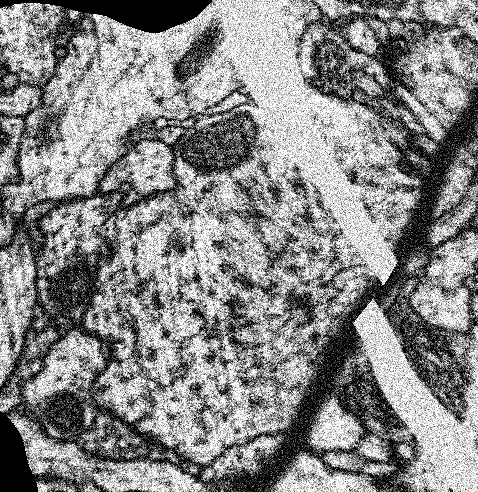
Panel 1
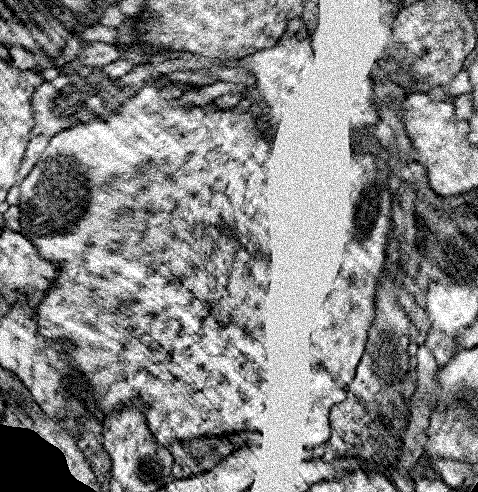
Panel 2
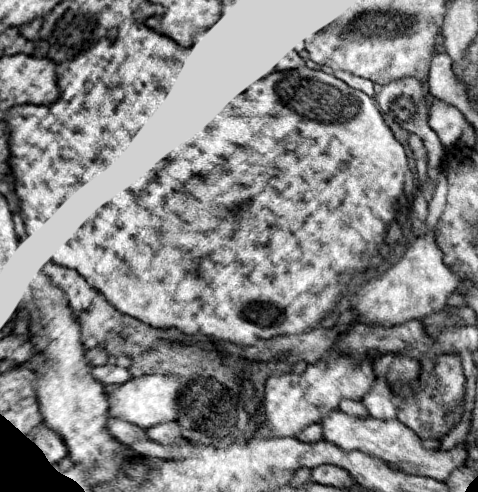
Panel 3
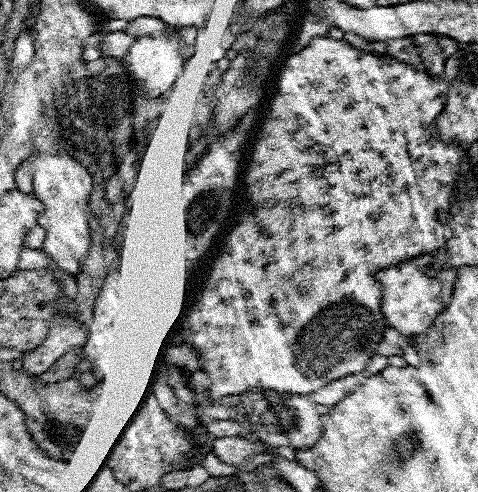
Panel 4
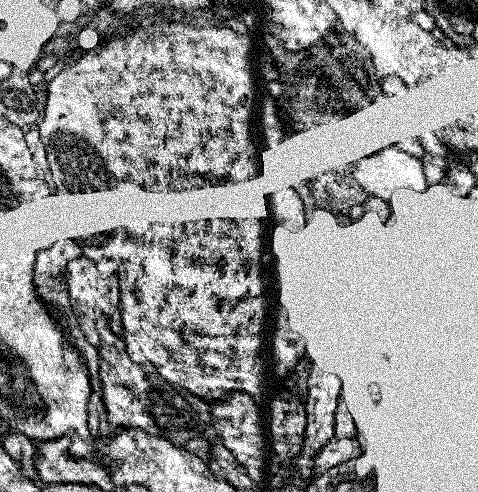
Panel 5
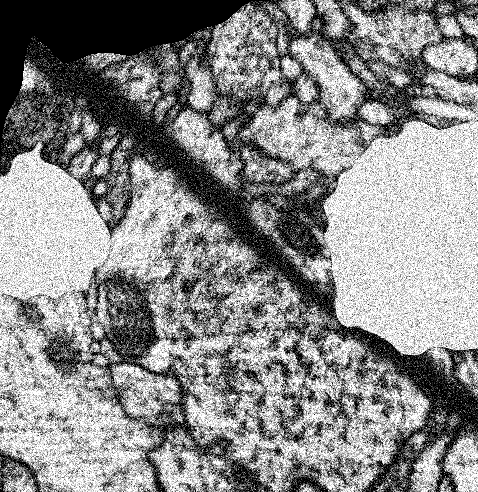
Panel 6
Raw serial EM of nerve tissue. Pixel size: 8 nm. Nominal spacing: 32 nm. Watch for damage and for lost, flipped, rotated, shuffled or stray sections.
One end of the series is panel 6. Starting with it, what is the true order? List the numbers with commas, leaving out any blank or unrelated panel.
6, 2, 4, 1, 3, 5

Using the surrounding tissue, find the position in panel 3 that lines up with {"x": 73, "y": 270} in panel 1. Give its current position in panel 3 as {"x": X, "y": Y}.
{"x": 84, "y": 23}

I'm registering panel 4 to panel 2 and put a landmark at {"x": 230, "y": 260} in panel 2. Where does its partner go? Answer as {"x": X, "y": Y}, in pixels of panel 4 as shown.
{"x": 264, "y": 183}

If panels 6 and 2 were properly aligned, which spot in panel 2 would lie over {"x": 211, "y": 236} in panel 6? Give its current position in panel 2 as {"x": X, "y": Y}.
{"x": 182, "y": 183}

